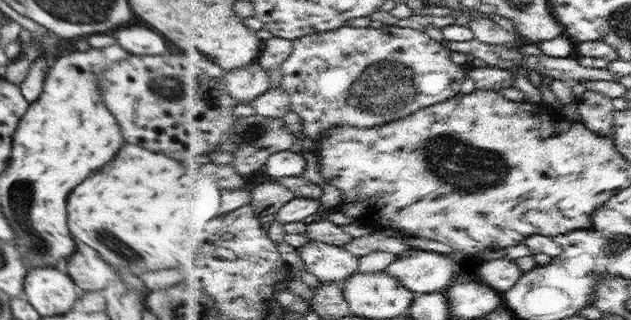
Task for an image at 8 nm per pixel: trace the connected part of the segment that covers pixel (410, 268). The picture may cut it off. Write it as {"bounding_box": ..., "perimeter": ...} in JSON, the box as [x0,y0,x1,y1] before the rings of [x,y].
{"bounding_box":[387,248,456,294],"perimeter":[[[412,248],[404,252],[398,261],[387,268],[387,273],[399,278],[407,288],[410,288],[415,294],[438,292],[446,290],[452,286],[454,276],[456,276],[456,260],[450,258],[450,255],[436,254],[436,252],[426,252]]]}

